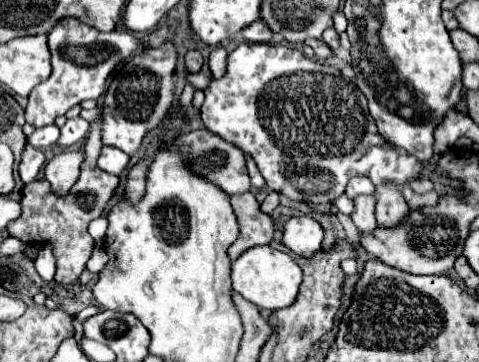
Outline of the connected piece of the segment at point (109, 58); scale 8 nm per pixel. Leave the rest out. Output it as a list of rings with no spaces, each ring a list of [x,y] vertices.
[[[76,19],[60,21],[48,35],[48,45],[52,53],[52,75],[48,81],[32,89],[26,107],[26,121],[52,125],[58,115],[64,115],[70,107],[84,99],[98,99],[106,91],[106,79],[112,69],[128,61],[136,51],[136,39],[128,31],[100,33]]]

